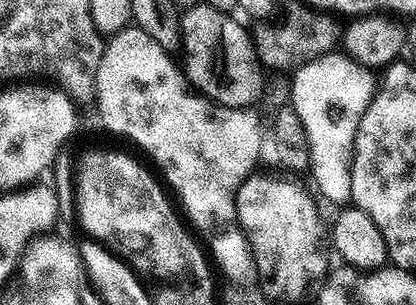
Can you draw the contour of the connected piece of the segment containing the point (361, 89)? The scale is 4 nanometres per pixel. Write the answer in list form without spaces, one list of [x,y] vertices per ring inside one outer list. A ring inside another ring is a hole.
[[[340,51],[327,53],[324,57],[306,63],[291,74],[292,100],[302,127],[306,127],[306,139],[310,151],[310,174],[316,184],[315,192],[321,198],[343,206],[351,198],[350,171],[352,148],[358,123],[378,88],[373,70],[359,65]],[[344,201],[344,202],[343,202]]]

